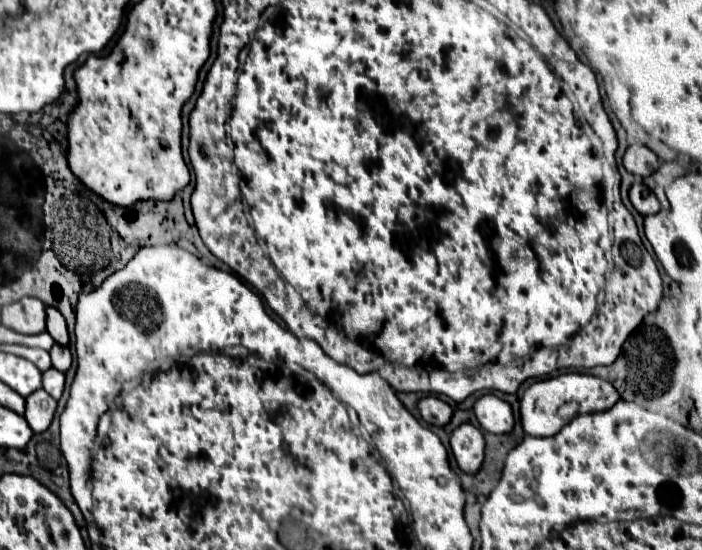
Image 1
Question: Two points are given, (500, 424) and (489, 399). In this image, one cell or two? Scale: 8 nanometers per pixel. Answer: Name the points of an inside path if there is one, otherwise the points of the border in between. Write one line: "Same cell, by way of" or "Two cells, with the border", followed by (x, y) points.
Same cell, by way of (499, 412)

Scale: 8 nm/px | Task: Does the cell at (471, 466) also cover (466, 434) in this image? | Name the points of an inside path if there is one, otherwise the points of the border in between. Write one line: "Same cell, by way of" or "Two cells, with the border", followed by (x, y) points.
Same cell, by way of (457, 449)

